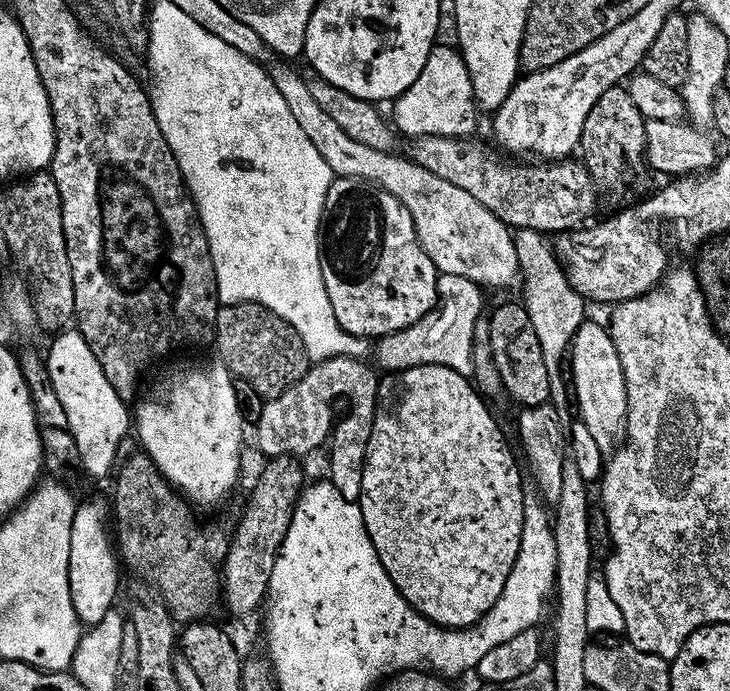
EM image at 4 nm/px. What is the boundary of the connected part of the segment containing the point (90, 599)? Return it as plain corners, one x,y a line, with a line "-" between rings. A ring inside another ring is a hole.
81,503
76,510
76,517
74,518
74,524
72,526
72,541
70,542
70,562
68,563
68,573
70,574
70,598
74,604
74,610
78,614
81,625
84,626
95,626
102,622
108,614
110,614
117,607
116,604
116,595
120,592
120,572
122,576
122,568
118,563
118,552
114,547
113,541
110,539
110,532
104,529
104,516
95,508
92,504

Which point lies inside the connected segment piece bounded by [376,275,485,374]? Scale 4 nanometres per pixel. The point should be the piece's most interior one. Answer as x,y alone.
447,338

